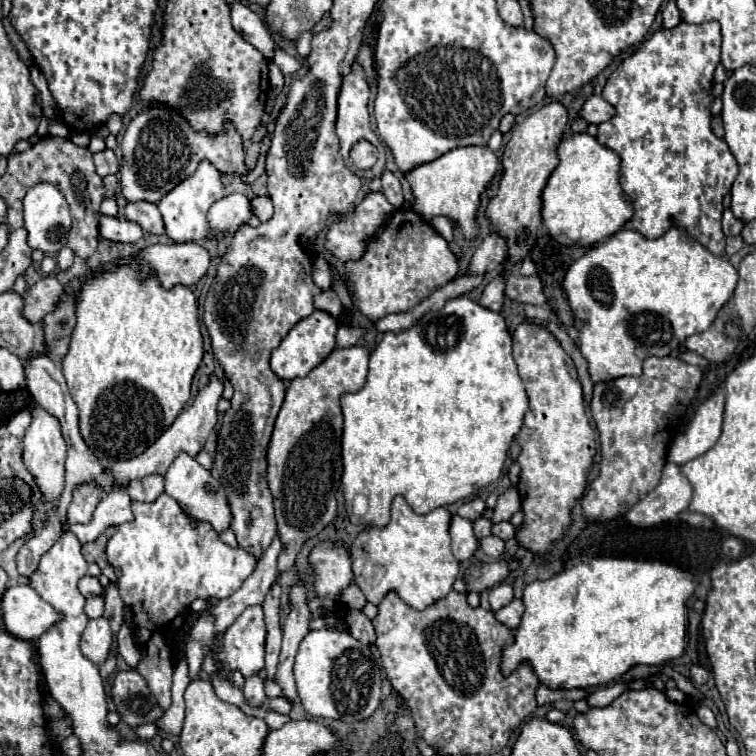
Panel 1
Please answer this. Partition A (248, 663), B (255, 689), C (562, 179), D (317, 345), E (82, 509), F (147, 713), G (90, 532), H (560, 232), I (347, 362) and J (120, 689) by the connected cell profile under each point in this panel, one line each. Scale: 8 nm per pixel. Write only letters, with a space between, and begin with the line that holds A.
A
B
C H
D
E
F J
G
I

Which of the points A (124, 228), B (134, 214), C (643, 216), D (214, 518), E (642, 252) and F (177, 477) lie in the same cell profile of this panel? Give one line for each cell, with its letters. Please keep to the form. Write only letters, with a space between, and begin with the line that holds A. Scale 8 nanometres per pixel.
A
B
C
D F
E

